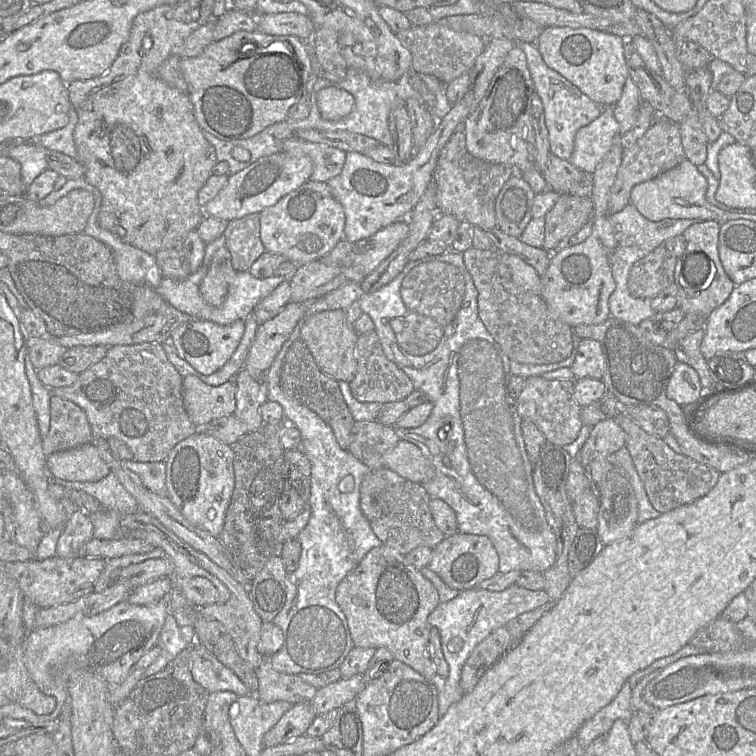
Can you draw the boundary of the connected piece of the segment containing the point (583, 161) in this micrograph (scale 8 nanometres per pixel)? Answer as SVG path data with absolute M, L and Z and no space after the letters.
M604 107L601 114L588 125L580 128L574 138L574 149L568 161L587 175L592 175L597 166L607 155L615 135L620 134L620 126L612 108Z

